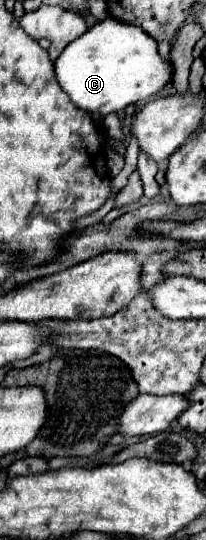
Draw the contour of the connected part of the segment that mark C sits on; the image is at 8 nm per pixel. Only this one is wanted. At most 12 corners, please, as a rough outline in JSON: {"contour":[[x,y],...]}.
{"contour":[[106,17],[68,43],[56,81],[102,117],[148,101],[174,67]]}

